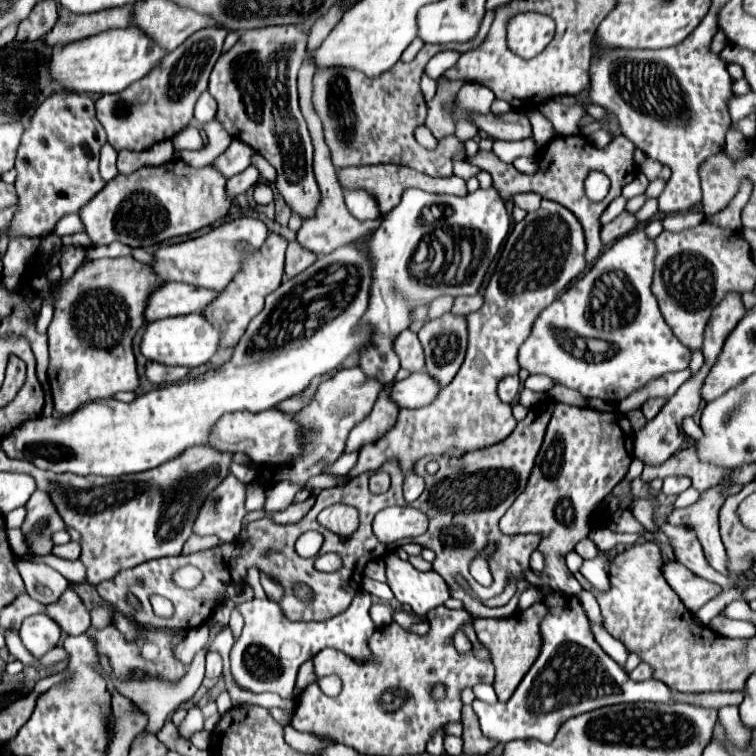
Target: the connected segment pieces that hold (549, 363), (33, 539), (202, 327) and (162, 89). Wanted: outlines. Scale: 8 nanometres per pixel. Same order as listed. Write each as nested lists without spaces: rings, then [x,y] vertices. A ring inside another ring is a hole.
[[[632,230],[606,248],[592,268],[536,318],[530,336],[520,348],[520,366],[530,374],[546,374],[582,396],[592,396],[614,404],[666,372],[688,368],[692,350],[672,334],[660,314],[654,294],[650,292],[654,254],[656,246],[642,230]],[[604,274],[622,282],[622,326],[610,332],[598,330],[590,322],[592,288]],[[558,330],[574,332],[584,340],[558,340]]]
[[[36,490],[32,498],[26,504],[28,516],[22,524],[22,532],[30,544],[32,554],[50,554],[52,550],[52,534],[58,530],[64,530],[66,524],[56,512],[56,506],[52,504],[48,492]]]
[[[200,314],[174,316],[168,320],[156,320],[146,324],[140,342],[140,352],[146,360],[154,360],[158,364],[194,368],[206,364],[214,356],[214,352],[218,350],[218,340],[220,340],[220,332],[214,326],[210,326]]]
[[[202,28],[196,34],[188,36],[188,40],[184,40],[184,44],[180,44],[176,50],[166,54],[164,60],[156,64],[156,68],[148,76],[144,76],[144,80],[138,80],[136,84],[132,84],[132,88],[120,92],[120,100],[116,100],[116,94],[100,96],[96,100],[96,114],[108,134],[108,142],[118,152],[142,152],[152,144],[170,140],[174,138],[174,134],[184,130],[194,118],[194,104],[198,96],[208,88],[208,78],[222,54],[224,38],[224,28]]]

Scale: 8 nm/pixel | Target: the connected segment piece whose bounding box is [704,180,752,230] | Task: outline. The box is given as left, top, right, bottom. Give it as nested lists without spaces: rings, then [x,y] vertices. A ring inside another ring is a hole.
[[[744,180],[740,182],[740,192],[734,196],[734,200],[720,212],[716,212],[716,216],[706,216],[704,222],[708,224],[720,224],[720,228],[732,228],[732,230],[740,230],[740,210],[744,208],[744,204],[748,202],[752,194],[752,182]]]

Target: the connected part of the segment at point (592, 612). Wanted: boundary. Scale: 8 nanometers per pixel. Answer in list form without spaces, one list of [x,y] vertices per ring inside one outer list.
[[[580,590],[576,596],[578,596],[578,600],[580,600],[584,612],[588,614],[588,618],[592,618],[594,622],[602,624],[602,614],[600,614],[600,608],[598,608],[596,598],[594,598],[590,592],[586,592],[586,590]]]

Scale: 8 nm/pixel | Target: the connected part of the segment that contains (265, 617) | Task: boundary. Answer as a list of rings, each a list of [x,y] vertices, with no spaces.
[[[360,590],[348,610],[324,622],[292,622],[282,614],[280,604],[274,600],[248,600],[238,604],[238,612],[244,618],[244,630],[230,652],[234,680],[250,692],[276,692],[282,698],[292,698],[300,664],[314,658],[322,648],[340,648],[352,658],[368,660],[368,638],[376,630],[368,614],[370,604],[370,594]]]

